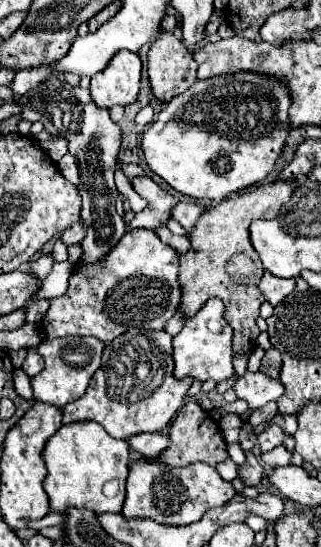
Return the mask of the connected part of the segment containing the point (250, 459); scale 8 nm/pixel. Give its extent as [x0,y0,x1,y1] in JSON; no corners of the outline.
[237,453,265,487]

